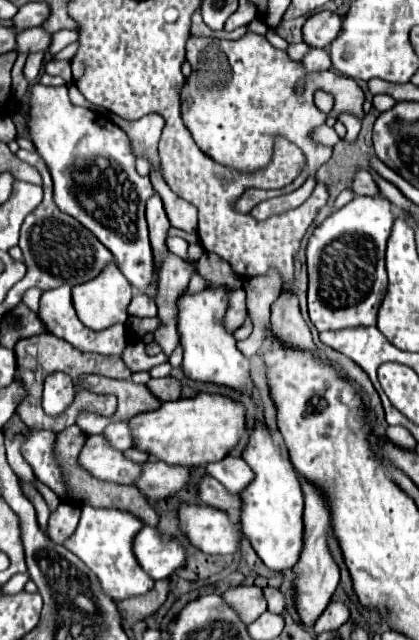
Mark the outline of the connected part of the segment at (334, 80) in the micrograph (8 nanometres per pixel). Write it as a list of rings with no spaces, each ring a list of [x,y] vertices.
[[[246,33],[236,41],[190,37],[186,43],[186,59],[192,65],[192,75],[182,89],[182,121],[186,127],[190,127],[190,133],[194,135],[194,141],[202,149],[202,153],[208,153],[208,157],[216,163],[222,163],[236,171],[258,171],[264,169],[272,159],[274,137],[282,135],[298,145],[306,155],[306,167],[302,175],[290,185],[276,191],[248,187],[242,193],[238,205],[234,205],[238,213],[250,213],[250,209],[260,201],[280,197],[298,189],[308,177],[318,171],[320,165],[330,159],[332,149],[314,143],[310,137],[312,129],[322,125],[328,117],[314,105],[316,91],[326,91],[334,97],[334,109],[330,111],[332,117],[338,117],[340,113],[354,113],[359,118],[365,116],[362,111],[364,91],[354,79],[336,71],[310,73],[306,91],[302,95],[296,95],[294,87],[304,79],[302,65],[288,59],[284,51],[274,49],[266,41],[266,37],[256,33]]]

